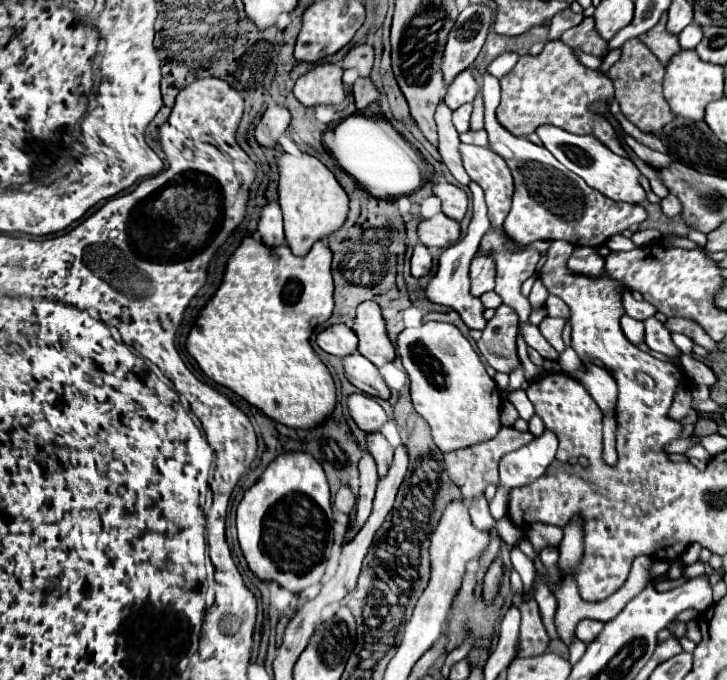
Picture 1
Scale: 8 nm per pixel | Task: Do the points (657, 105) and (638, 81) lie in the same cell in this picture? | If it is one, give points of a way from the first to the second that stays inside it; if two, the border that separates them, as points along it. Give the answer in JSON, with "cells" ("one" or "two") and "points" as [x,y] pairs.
{"cells":"one","points":[[648,94]]}

